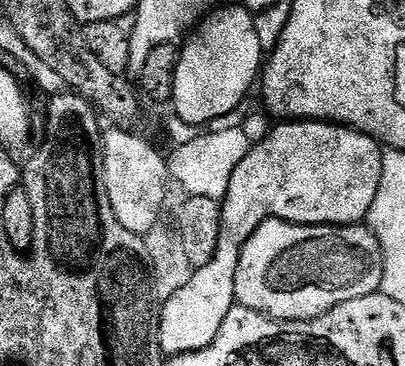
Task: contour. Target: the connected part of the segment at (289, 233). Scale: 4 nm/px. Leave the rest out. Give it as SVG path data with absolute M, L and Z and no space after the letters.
M264 221L242 247L236 299L274 321L312 321L350 299L380 292L384 252L367 224L309 225Z

